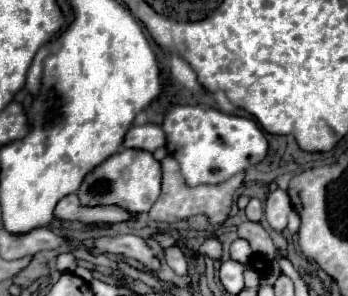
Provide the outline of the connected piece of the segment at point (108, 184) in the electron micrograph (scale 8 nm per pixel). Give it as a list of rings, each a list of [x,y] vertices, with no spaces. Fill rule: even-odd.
[[[120,150],[96,166],[78,188],[78,198],[86,206],[120,206],[130,212],[148,212],[160,196],[160,162],[144,150]]]

